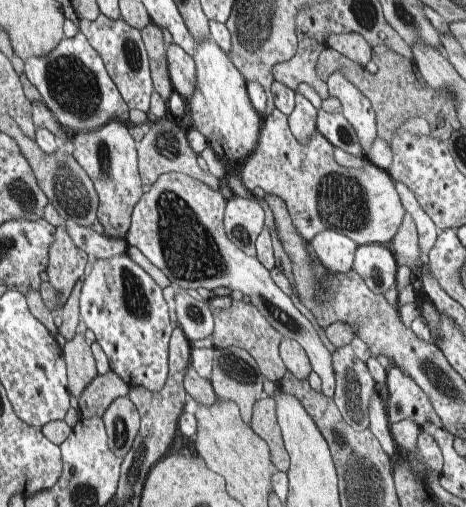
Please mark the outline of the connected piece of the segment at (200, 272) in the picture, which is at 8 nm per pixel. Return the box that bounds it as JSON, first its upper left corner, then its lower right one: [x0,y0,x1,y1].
[126,172,338,397]

